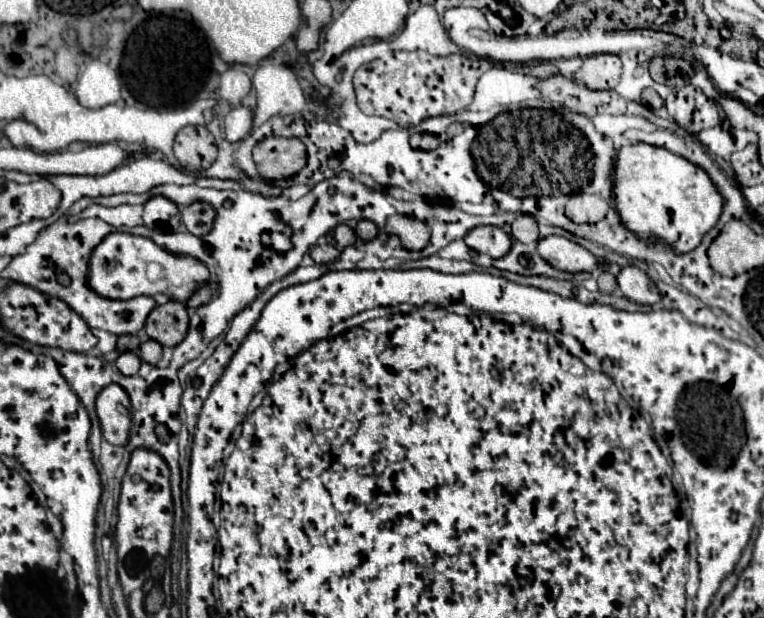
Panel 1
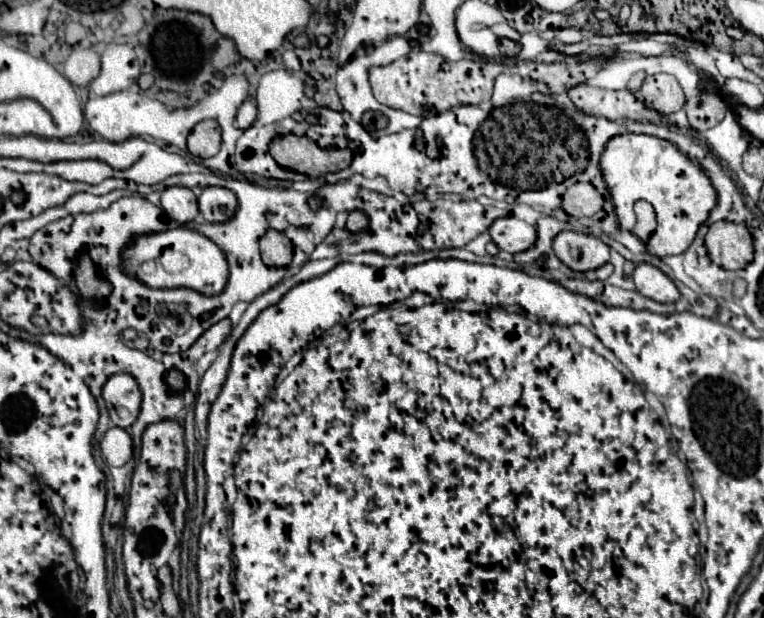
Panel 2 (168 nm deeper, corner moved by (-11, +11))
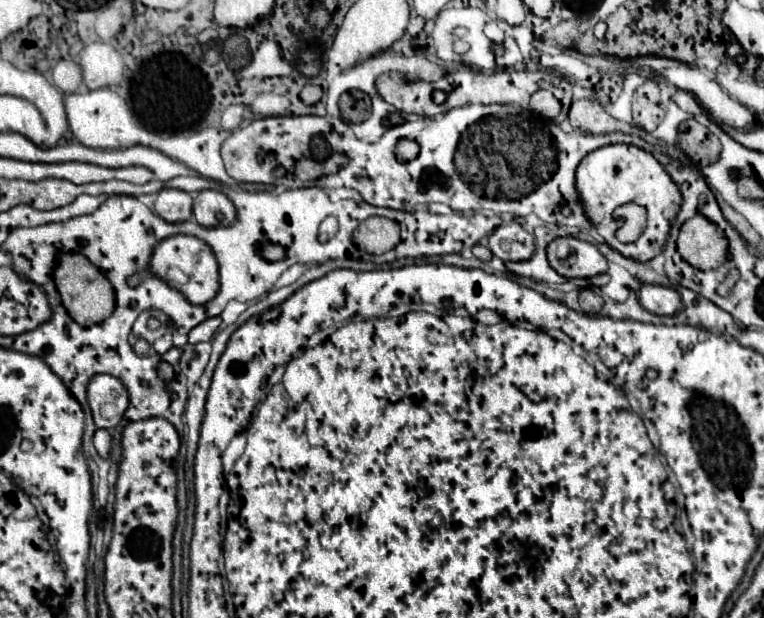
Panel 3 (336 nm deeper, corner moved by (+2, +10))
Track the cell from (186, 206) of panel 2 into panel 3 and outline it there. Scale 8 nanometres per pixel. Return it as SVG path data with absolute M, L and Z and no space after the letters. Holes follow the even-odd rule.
M162 189L156 197L156 213L168 223L182 223L192 217L192 195L180 189Z

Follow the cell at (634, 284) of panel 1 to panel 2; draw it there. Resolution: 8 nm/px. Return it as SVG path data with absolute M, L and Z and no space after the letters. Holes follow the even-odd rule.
M637 264L633 272L633 282L637 286L637 292L641 292L643 296L655 302L671 304L671 302L677 302L681 296L673 280L669 280L659 268L651 264Z

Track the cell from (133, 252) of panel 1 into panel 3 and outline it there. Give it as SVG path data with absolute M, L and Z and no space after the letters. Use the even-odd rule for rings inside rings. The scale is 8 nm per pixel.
M174 235L164 239L162 243L156 245L150 261L152 273L156 273L160 279L164 279L170 287L178 289L192 305L204 305L210 299L216 297L220 289L218 281L218 263L212 253L212 249L200 241L198 237L190 235Z

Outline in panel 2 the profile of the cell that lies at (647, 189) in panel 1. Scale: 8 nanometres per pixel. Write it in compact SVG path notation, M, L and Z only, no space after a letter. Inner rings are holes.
M615 136L601 156L601 170L611 190L621 230L633 230L635 202L645 200L653 206L657 228L647 242L647 250L655 256L673 256L685 252L697 236L699 226L707 222L709 212L717 204L717 190L713 190L713 184L709 182L705 170L669 140L657 136Z

